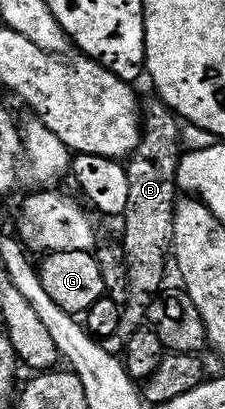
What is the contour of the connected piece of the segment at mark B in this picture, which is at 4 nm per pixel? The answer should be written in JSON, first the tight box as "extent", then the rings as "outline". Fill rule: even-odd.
{"extent":[104,99,184,355],"outline":[[[161,99],[145,102],[144,124],[141,126],[142,138],[139,141],[138,149],[128,158],[126,174],[128,175],[128,207],[124,214],[126,221],[126,262],[130,268],[128,275],[128,303],[121,306],[122,318],[116,331],[104,341],[109,353],[119,355],[125,354],[132,335],[140,331],[142,326],[147,324],[150,316],[150,308],[159,293],[163,292],[166,281],[166,261],[171,260],[172,246],[174,243],[174,206],[180,200],[178,188],[178,164],[182,161],[184,142],[182,139],[182,125],[173,109],[168,108]]]}

